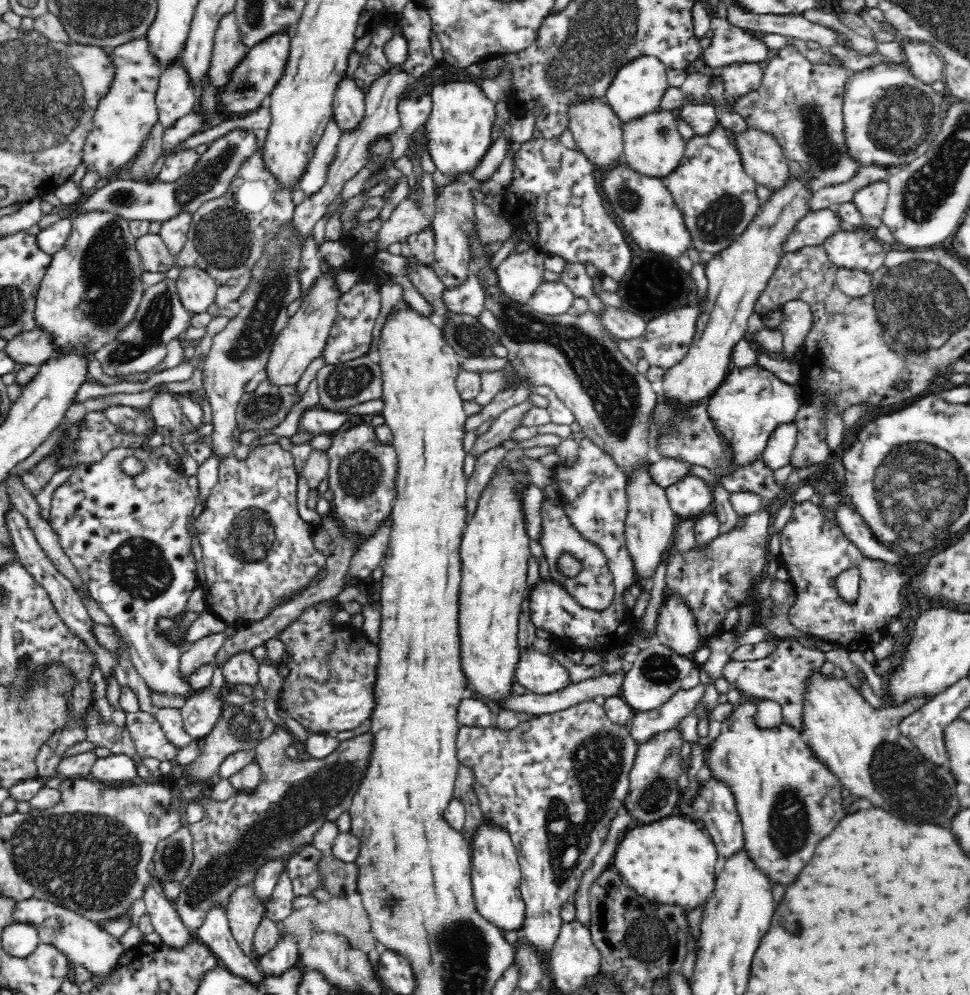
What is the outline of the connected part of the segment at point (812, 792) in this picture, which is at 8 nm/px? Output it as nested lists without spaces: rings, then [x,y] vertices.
[[[756,699],[738,704],[732,716],[721,722],[719,736],[704,749],[704,765],[708,765],[713,780],[724,781],[732,790],[743,828],[744,852],[772,884],[790,884],[814,856],[816,844],[846,816],[842,806],[843,786],[840,779],[812,755],[804,734],[798,729],[784,722],[775,727],[758,728],[755,723],[758,707]]]

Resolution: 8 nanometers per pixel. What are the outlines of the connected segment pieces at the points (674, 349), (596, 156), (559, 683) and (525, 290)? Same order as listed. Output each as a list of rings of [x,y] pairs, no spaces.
[[[707,296],[705,300],[695,306],[683,306],[668,310],[668,312],[660,314],[658,318],[649,320],[644,334],[639,336],[639,338],[624,340],[623,338],[616,338],[611,335],[610,337],[618,343],[618,348],[630,361],[634,363],[639,361],[637,352],[640,348],[640,350],[644,351],[644,358],[649,363],[649,367],[662,367],[665,368],[665,370],[670,369],[672,366],[679,364],[682,358],[686,356],[696,332],[698,315],[701,313],[701,310],[703,310],[706,301]]]
[[[604,98],[576,99],[569,107],[569,128],[576,141],[576,151],[582,153],[588,161],[600,170],[608,170],[608,166],[616,166],[623,156],[624,133],[622,122],[616,112],[606,104]]]
[[[530,647],[521,650],[516,665],[518,684],[533,694],[553,694],[566,689],[571,683],[570,672],[550,654]]]
[[[538,248],[507,256],[495,270],[501,290],[514,302],[528,305],[529,298],[544,282],[542,278],[546,256]]]

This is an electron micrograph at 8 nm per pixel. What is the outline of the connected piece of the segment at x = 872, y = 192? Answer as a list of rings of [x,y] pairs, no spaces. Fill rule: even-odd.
[[[876,181],[856,190],[853,200],[866,222],[866,229],[876,230],[883,226],[883,215],[889,194],[887,181]]]

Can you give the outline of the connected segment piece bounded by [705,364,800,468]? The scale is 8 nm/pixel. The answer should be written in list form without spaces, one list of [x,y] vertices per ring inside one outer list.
[[[758,364],[732,366],[724,382],[705,403],[719,434],[727,439],[731,450],[734,450],[735,468],[756,462],[773,430],[778,425],[794,423],[800,407],[795,385],[783,382]]]

